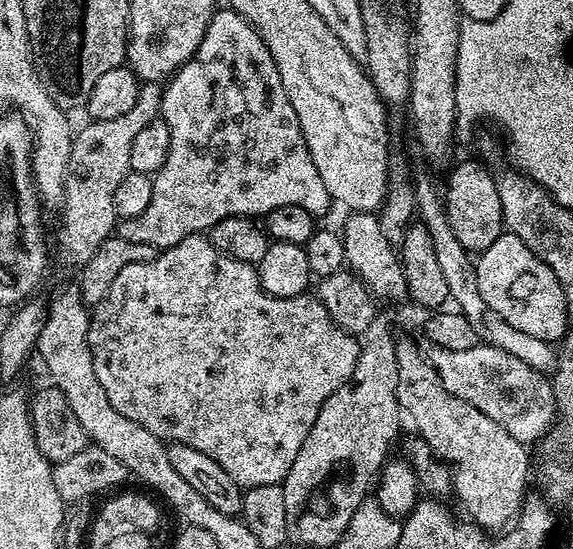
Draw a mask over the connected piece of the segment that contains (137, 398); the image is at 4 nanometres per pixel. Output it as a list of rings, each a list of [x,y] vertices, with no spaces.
[[[202,234],[180,240],[180,244],[169,246],[152,260],[128,264],[128,268],[123,268],[112,288],[108,288],[108,296],[100,300],[96,313],[91,317],[88,344],[92,348],[96,380],[100,380],[112,408],[116,408],[120,416],[136,420],[136,424],[148,428],[148,432],[167,444],[188,444],[188,448],[196,448],[196,452],[212,456],[212,460],[216,460],[216,464],[220,464],[220,468],[224,468],[224,472],[228,472],[228,476],[232,476],[232,480],[243,488],[264,484],[276,486],[286,479],[288,468],[292,468],[292,460],[296,460],[296,452],[300,452],[300,444],[304,444],[312,424],[316,424],[316,416],[320,416],[320,408],[324,408],[324,400],[350,381],[358,355],[358,338],[335,324],[328,308],[317,296],[307,292],[291,298],[277,298],[264,292],[258,271],[251,263],[224,256],[224,252],[220,252],[220,248],[216,248],[209,237]]]

